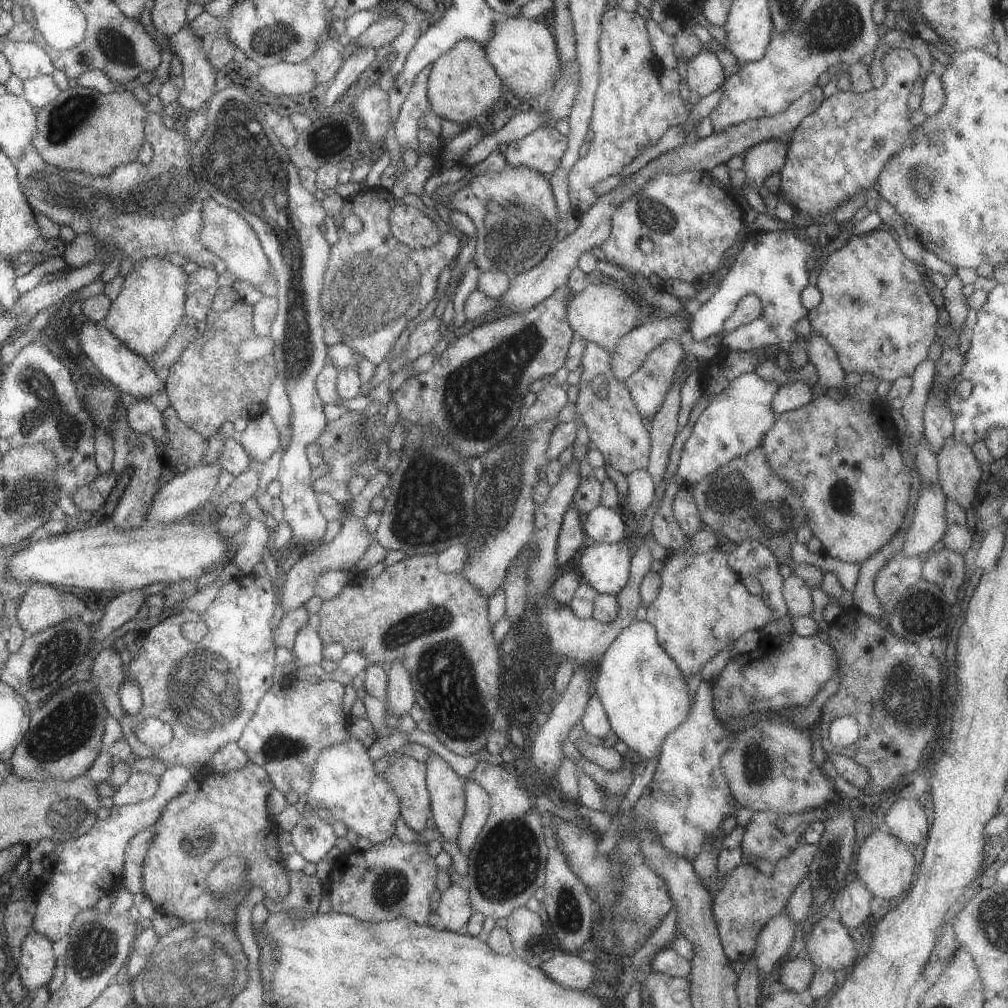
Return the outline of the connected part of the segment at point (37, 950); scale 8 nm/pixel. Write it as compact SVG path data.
M31 930L21 944L21 954L15 966L19 972L21 986L27 988L29 992L37 992L53 978L55 972L51 940Z

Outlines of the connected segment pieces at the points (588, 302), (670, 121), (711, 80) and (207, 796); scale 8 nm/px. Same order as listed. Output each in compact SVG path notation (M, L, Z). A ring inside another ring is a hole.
M591 282L591 286L583 288L575 294L567 304L567 322L575 332L575 338L585 342L595 342L603 346L607 352L613 352L617 342L641 324L641 310L639 306L623 292L623 286L609 286L601 282Z
M617 8L605 10L599 18L597 58L599 84L589 120L593 140L587 154L581 156L567 174L569 208L577 216L583 216L599 198L593 192L595 184L619 174L637 154L657 144L671 126L681 126L687 120L683 100L677 94L665 94L659 86L659 74L665 64L651 52L643 16Z
M701 50L697 56L693 56L689 62L685 62L681 74L687 80L689 92L699 94L701 98L715 92L717 88L721 88L727 78L717 56L709 50Z
M255 762L239 770L211 774L199 770L185 784L185 790L171 798L157 822L151 826L151 840L143 860L143 892L159 914L173 914L183 922L219 920L229 924L235 918L233 904L221 904L205 890L205 878L211 868L229 856L245 858L247 888L259 886L265 898L277 902L287 890L287 870L277 850L277 824L267 814L267 798L273 792L269 774Z

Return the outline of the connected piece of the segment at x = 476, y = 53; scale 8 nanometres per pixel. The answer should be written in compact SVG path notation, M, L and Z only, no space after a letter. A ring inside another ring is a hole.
M461 40L431 62L427 80L429 112L437 114L443 122L475 124L479 118L493 114L501 98L501 78L485 58L485 48L473 40Z

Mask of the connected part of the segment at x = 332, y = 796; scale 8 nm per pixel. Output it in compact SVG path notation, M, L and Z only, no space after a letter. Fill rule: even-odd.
M345 738L339 744L333 744L317 754L317 760L313 764L311 772L311 786L307 790L307 796L303 800L311 808L327 808L331 812L333 820L339 820L347 826L347 830L353 830L359 838L367 838L373 846L385 842L395 834L395 820L401 814L399 800L393 794L393 790L387 786L383 774L377 774L373 770L373 762L367 758L367 748L361 746L359 738Z

